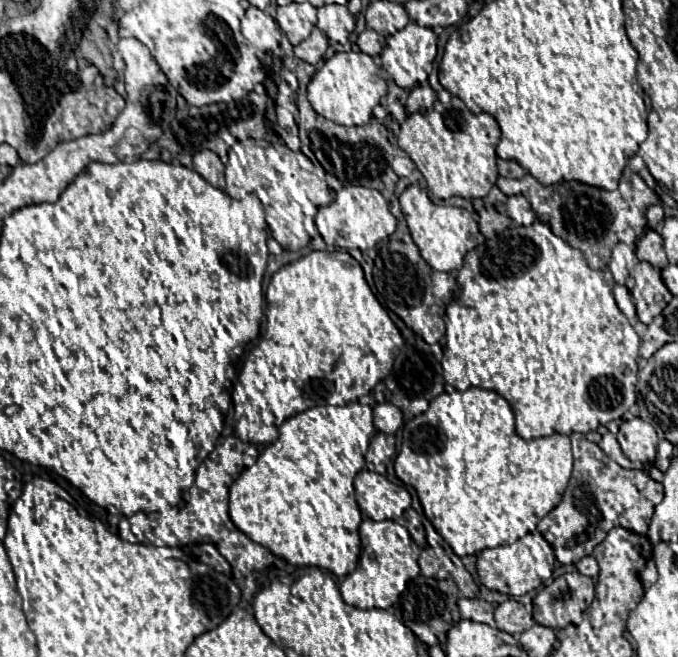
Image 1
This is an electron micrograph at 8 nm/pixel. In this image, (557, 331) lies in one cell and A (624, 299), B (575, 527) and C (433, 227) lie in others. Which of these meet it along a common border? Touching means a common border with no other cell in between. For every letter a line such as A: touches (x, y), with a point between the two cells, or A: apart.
A: touches (619, 308)
B: touches (576, 432)
C: touches (470, 251)

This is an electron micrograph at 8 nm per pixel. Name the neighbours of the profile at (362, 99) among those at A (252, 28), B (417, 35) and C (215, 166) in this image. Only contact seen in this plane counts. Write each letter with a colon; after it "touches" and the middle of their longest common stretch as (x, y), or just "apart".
A: apart
B: touches (383, 70)
C: apart

